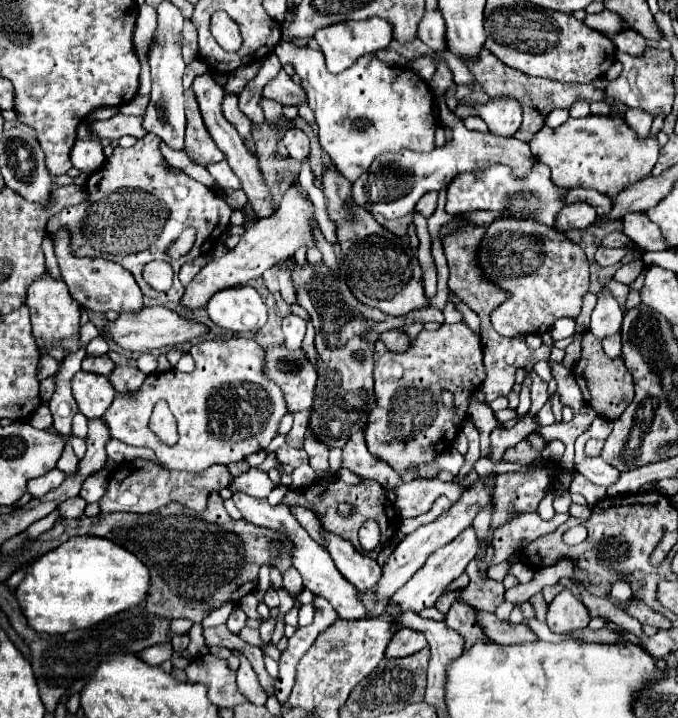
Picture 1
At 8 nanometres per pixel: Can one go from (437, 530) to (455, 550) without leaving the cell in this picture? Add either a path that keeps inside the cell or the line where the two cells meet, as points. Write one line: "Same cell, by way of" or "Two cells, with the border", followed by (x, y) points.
Two cells, with the border (420, 570), (420, 567), (426, 564), (428, 557), (434, 551), (437, 551), (440, 547), (445, 547), (450, 541), (456, 539), (464, 529), (471, 526)

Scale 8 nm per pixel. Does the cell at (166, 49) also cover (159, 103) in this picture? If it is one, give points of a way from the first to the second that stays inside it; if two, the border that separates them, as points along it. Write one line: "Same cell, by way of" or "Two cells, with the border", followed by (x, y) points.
Same cell, by way of (164, 100)

